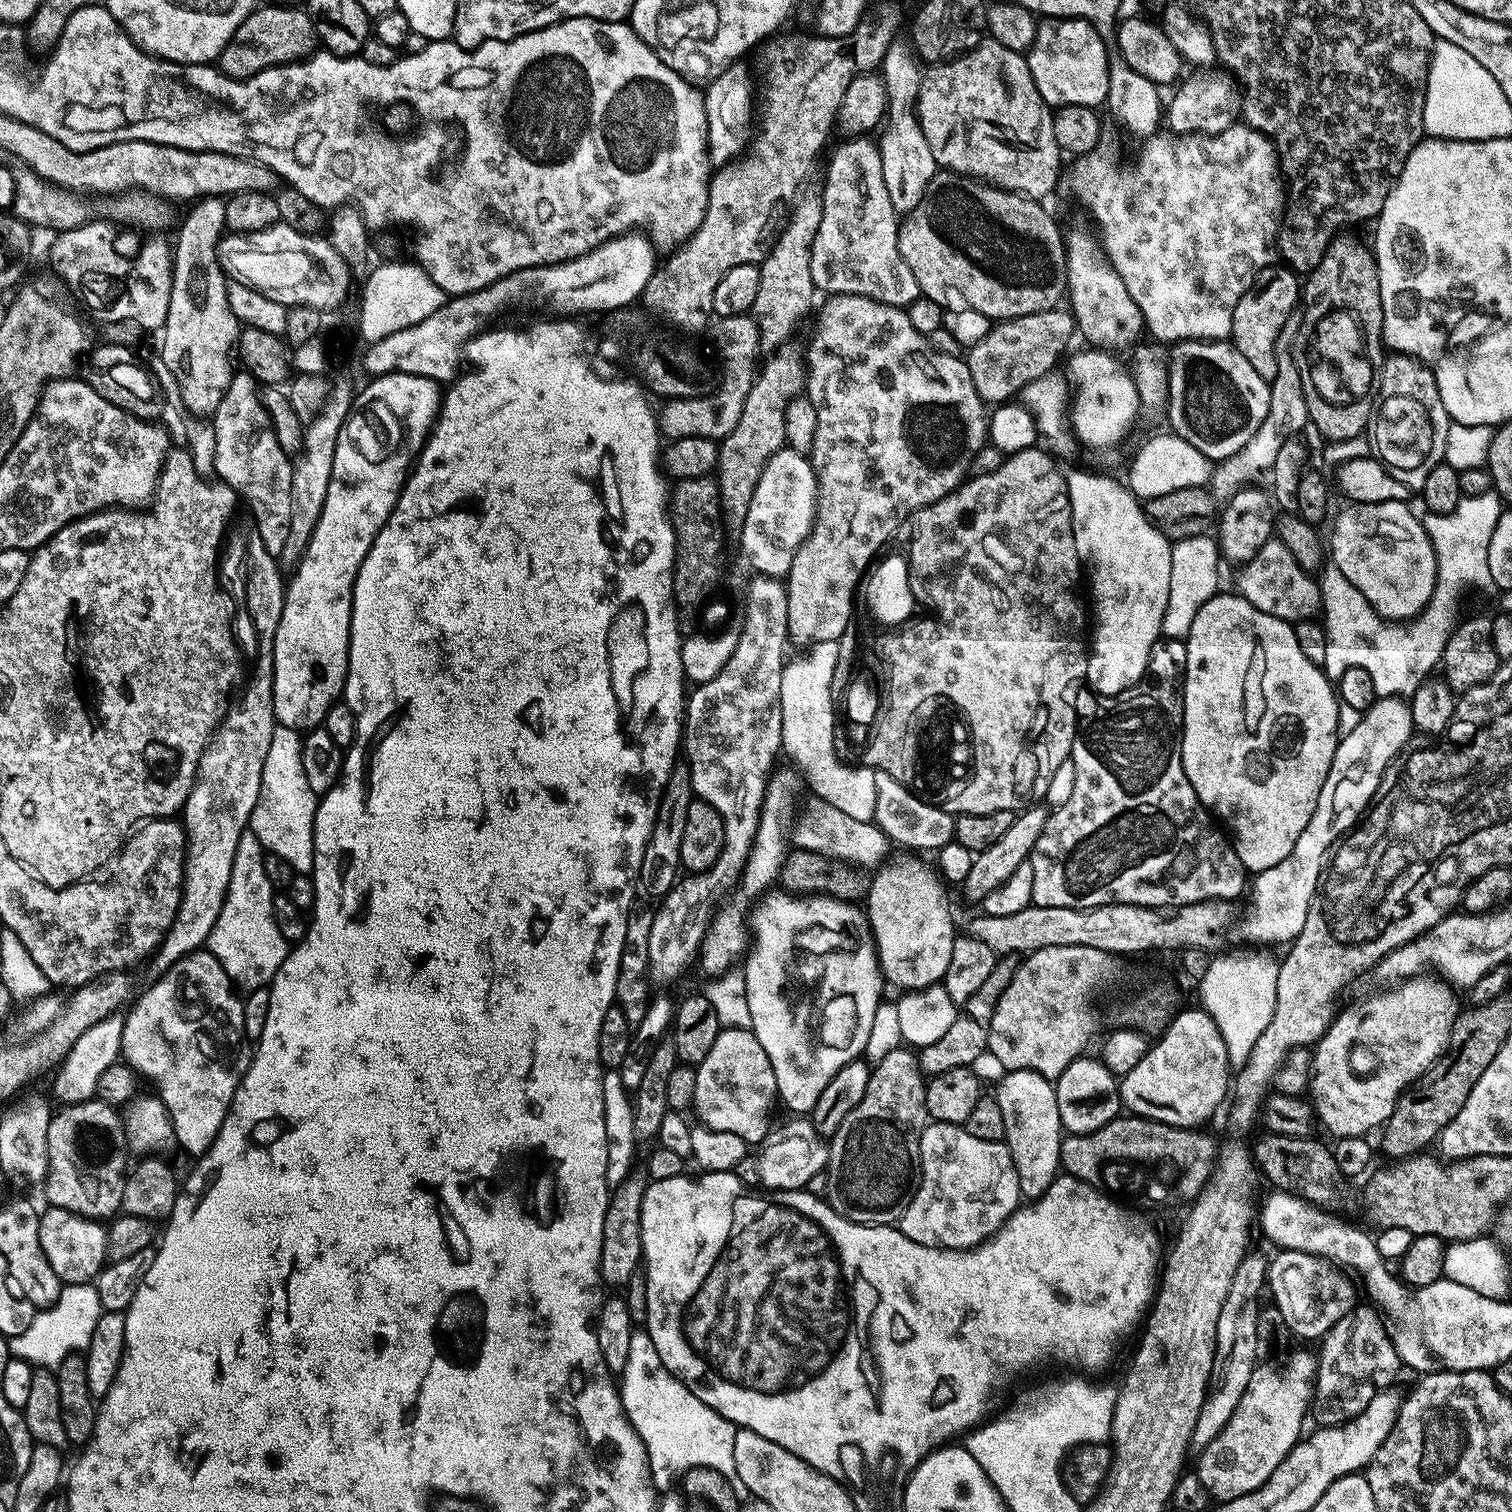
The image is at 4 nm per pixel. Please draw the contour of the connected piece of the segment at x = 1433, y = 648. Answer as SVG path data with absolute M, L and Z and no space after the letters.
M1331 562L1325 563L1318 572L1320 585L1320 612L1326 634L1326 662L1323 664L1324 675L1339 678L1347 668L1361 668L1370 674L1377 697L1409 698L1415 694L1421 683L1433 675L1432 667L1444 659L1446 642L1456 629L1460 612L1459 591L1452 590L1448 596L1448 612L1440 616L1437 624L1428 628L1437 605L1430 603L1424 611L1410 623L1397 624L1385 622L1354 590L1342 570Z

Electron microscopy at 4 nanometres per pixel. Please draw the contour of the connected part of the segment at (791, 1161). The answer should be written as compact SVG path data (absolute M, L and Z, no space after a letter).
M788 1118L784 1125L773 1127L762 1143L756 1156L756 1172L765 1189L794 1192L809 1187L808 1183L828 1166L829 1141L821 1136L811 1119Z

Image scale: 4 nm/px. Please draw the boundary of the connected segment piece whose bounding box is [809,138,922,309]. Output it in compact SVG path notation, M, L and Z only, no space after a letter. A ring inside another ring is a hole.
M845 139L845 144L838 145L828 160L821 222L809 250L810 272L815 287L821 293L865 296L882 304L907 309L922 296L914 276L908 276L910 266L900 268L900 272L872 272L872 280L868 280L868 272L864 272L864 264L868 264L868 244L876 244L876 240L880 240L880 248L872 248L872 252L876 252L876 260L880 260L876 268L884 268L884 260L888 260L888 252L884 252L884 248L888 248L888 240L892 240L892 220L898 216L890 202L890 194L886 194L880 149L877 141L870 139ZM892 276L900 280L900 292L896 292L896 280L892 280Z

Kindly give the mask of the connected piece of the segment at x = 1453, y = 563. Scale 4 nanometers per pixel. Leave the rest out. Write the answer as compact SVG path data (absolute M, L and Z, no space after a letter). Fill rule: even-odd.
M1490 491L1486 494L1463 497L1458 502L1458 506L1454 506L1454 510L1449 512L1428 512L1423 517L1424 529L1436 548L1437 561L1440 561L1436 566L1437 577L1444 579L1445 576L1452 586L1465 584L1468 588L1491 589L1493 587L1487 562L1487 550L1501 511L1500 497L1495 491ZM1447 556L1448 561L1444 564Z

